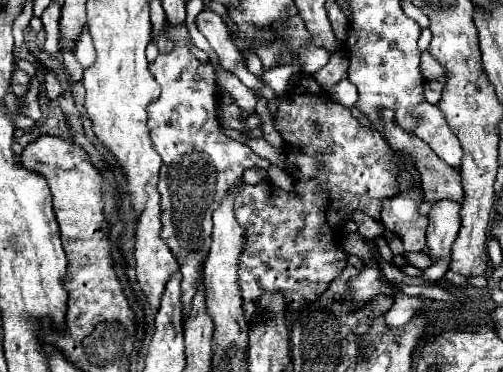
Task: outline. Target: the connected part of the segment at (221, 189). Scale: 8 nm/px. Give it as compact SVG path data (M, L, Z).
M187 23L169 25L165 35L175 47L169 53L159 53L149 65L151 75L161 85L161 95L147 105L147 125L151 129L151 141L163 159L157 183L161 193L161 237L179 261L183 273L181 303L187 313L195 295L195 283L199 281L199 265L209 253L213 211L245 169L268 169L271 163L223 133L217 117L219 95L215 67L211 63L201 63L191 53Z

